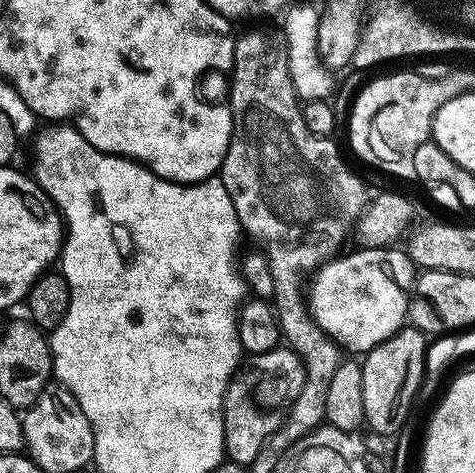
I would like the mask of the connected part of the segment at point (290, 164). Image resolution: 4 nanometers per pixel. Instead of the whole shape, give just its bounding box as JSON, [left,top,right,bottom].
[220,29,368,455]

